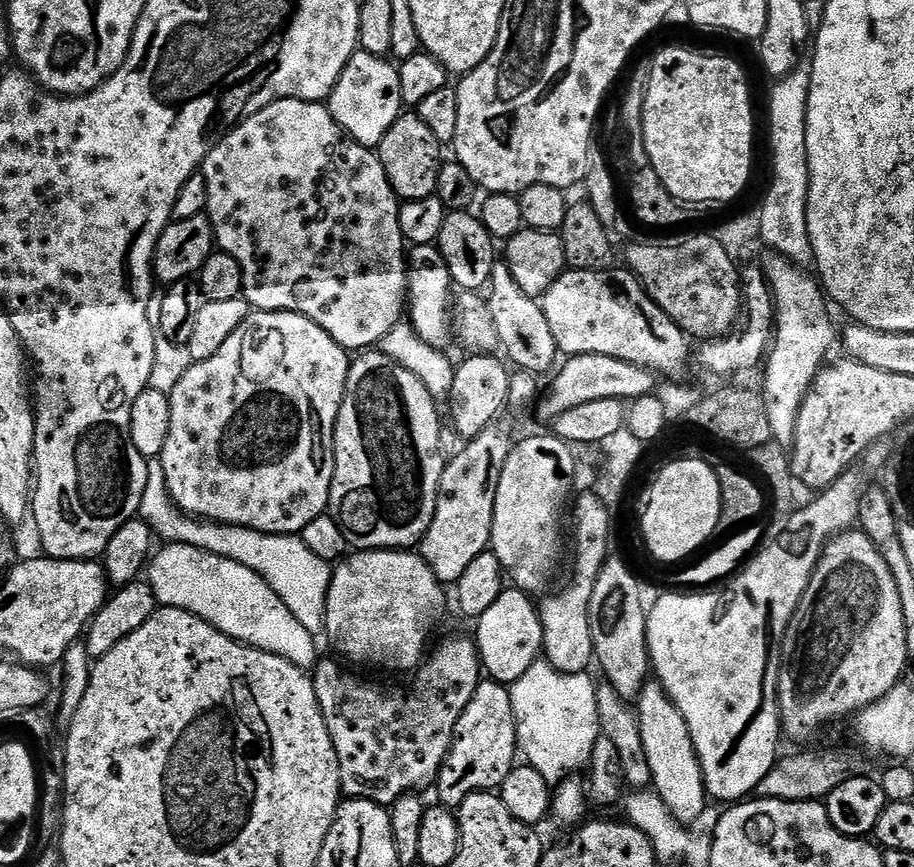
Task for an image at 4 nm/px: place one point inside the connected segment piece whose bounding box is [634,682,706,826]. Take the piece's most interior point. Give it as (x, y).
(674, 765)

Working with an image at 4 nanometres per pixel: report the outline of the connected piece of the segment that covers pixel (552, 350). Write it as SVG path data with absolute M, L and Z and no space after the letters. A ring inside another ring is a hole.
M497 262L492 267L492 273L486 285L487 292L489 296L487 299L492 309L494 330L498 330L500 348L507 363L522 372L541 374L540 372L549 371L548 373L551 373L557 363L558 349L554 342L554 334L550 334L550 324L546 322L546 314L535 299L522 292L506 263Z

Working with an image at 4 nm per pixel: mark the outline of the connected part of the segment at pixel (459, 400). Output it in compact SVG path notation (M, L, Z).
M496 354L468 356L461 364L455 365L455 370L454 386L446 403L448 403L449 410L452 411L452 424L456 427L457 434L464 436L465 441L469 441L493 427L496 415L503 408L509 407L508 391L512 377L509 365Z

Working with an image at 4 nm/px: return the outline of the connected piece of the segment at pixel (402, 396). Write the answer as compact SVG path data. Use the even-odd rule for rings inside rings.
M368 350L351 361L348 377L346 378L346 390L342 398L342 406L338 410L336 419L336 429L334 430L334 450L336 451L336 465L334 466L334 478L332 479L332 489L328 499L330 514L338 522L342 534L346 534L349 545L356 550L408 550L419 545L420 540L426 534L430 522L434 518L436 509L436 499L440 496L440 479L444 473L446 456L440 453L440 416L436 413L437 401L422 386L410 370L398 366L389 356L385 356L379 350Z

